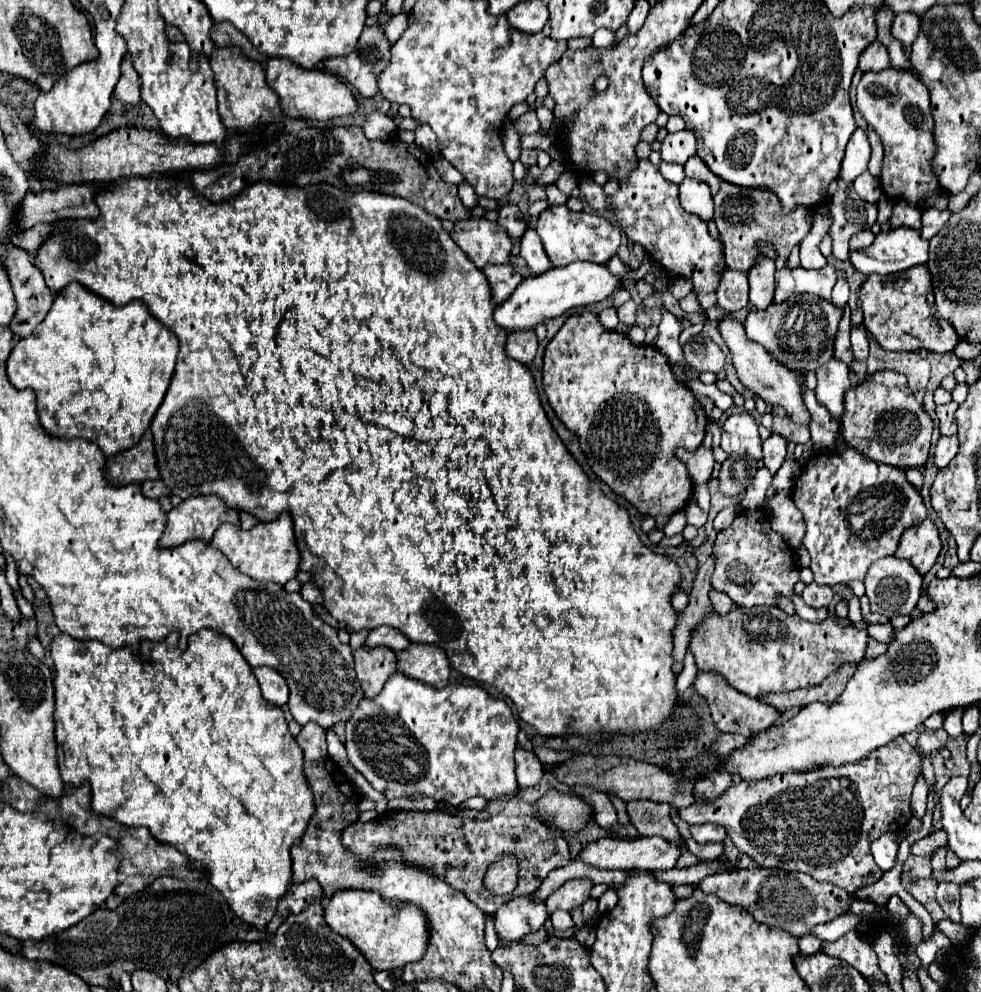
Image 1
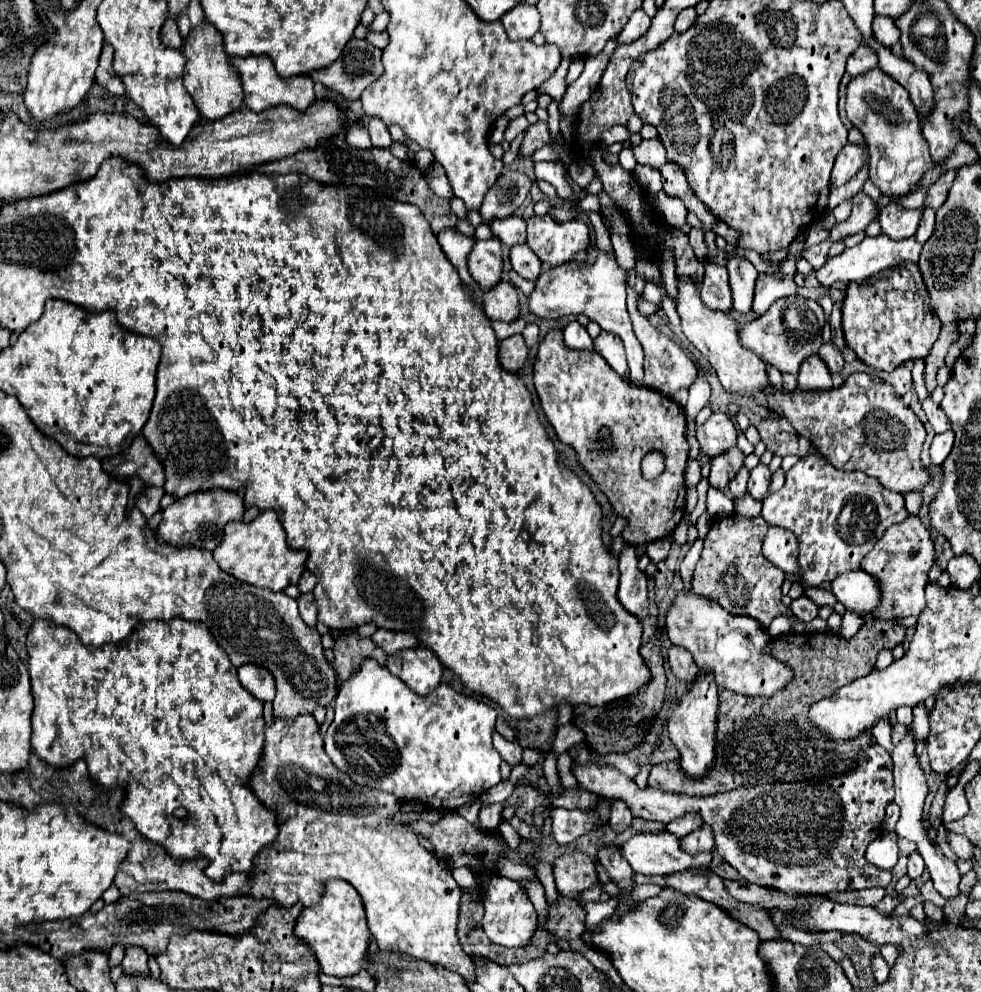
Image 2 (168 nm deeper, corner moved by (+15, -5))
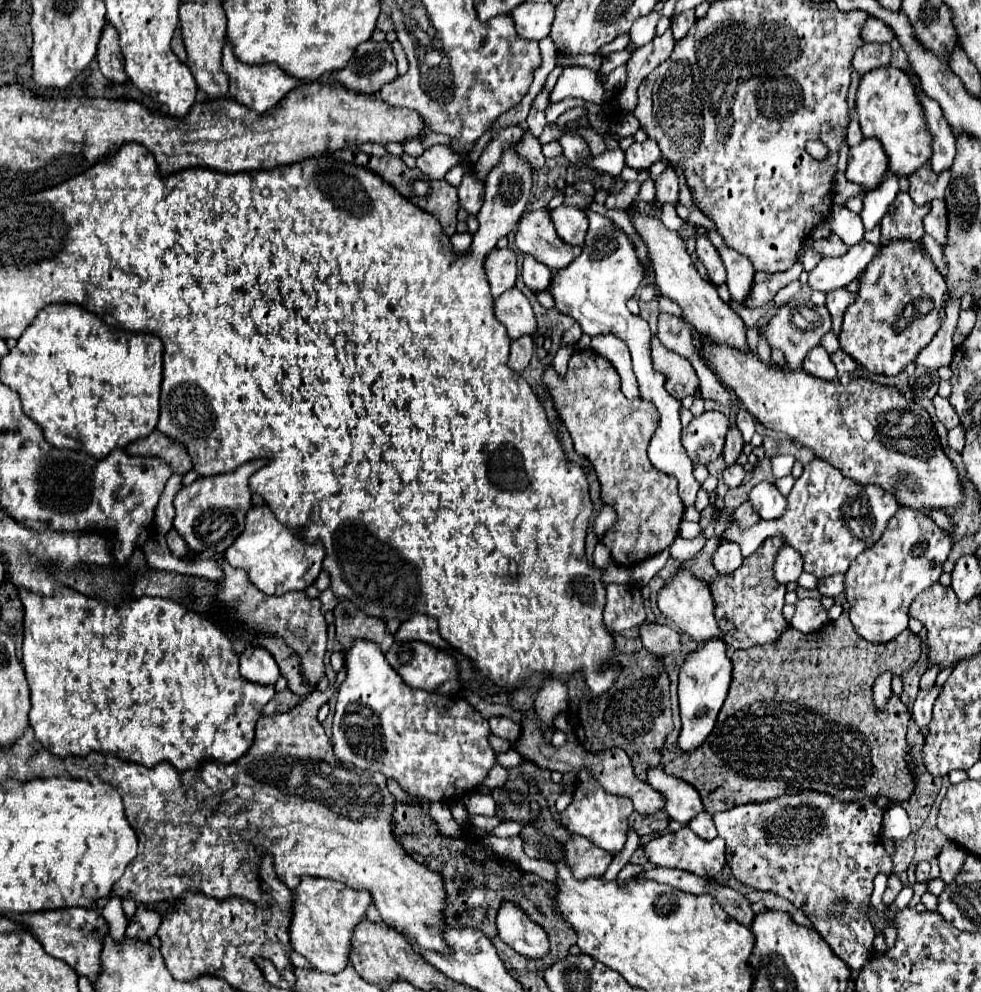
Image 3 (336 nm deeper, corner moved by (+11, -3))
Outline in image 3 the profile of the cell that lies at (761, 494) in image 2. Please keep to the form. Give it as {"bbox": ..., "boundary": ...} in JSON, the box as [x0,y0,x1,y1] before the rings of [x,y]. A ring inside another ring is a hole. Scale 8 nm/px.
{"bbox":[751,483,785,519],"boundary":[[[759,483],[751,491],[751,503],[761,519],[777,519],[785,511],[785,497],[771,483]]]}

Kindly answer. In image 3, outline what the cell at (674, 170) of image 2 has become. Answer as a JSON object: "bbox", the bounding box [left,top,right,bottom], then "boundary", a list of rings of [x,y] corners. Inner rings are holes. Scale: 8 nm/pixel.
{"bbox":[655,167,679,203],"boundary":[[[667,167],[657,179],[655,179],[655,197],[659,203],[675,203],[679,195],[677,187],[677,173]]]}

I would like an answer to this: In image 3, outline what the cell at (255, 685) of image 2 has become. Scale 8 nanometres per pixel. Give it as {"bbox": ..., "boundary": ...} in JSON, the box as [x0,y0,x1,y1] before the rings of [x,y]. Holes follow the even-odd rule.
{"bbox":[241,647,281,685],"boundary":[[[257,647],[245,649],[245,653],[241,653],[241,675],[251,683],[275,685],[281,673],[273,661],[273,655],[267,649]]]}

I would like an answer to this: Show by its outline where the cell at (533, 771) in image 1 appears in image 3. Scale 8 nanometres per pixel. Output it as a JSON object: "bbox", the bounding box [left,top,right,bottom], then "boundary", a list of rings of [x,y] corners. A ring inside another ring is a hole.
{"bbox":[489,717,521,743],"boundary":[[[491,717],[491,719],[489,719],[489,725],[491,725],[491,731],[493,731],[495,735],[499,735],[499,737],[511,741],[511,743],[517,741],[519,731],[521,731],[519,725],[517,725],[515,721],[511,721],[509,717]]]}

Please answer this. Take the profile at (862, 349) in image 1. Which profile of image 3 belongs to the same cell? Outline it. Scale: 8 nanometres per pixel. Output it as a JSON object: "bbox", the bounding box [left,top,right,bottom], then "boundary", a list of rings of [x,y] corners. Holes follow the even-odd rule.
{"bbox":[825,289,855,335],"boundary":[[[837,289],[833,293],[827,293],[827,301],[825,301],[825,307],[829,309],[831,313],[831,319],[833,319],[833,333],[839,335],[841,331],[841,321],[843,321],[843,313],[845,309],[855,301],[855,293],[849,293],[847,289]]]}

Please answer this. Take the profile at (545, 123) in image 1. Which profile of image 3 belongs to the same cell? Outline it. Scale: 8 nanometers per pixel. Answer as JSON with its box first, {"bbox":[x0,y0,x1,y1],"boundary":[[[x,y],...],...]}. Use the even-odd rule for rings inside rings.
{"bbox":[551,65,605,103],"boundary":[[[571,65],[565,67],[557,79],[555,89],[551,91],[551,101],[561,101],[565,97],[579,97],[591,103],[599,103],[605,91],[599,81],[599,75],[587,67]]]}

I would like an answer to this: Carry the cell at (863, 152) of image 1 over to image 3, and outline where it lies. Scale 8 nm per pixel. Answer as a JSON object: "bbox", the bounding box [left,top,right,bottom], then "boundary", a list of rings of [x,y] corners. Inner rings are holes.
{"bbox":[845,137,889,191],"boundary":[[[871,137],[863,139],[855,147],[849,147],[845,177],[861,185],[863,191],[873,191],[883,181],[887,167],[889,167],[889,157],[885,157],[881,141]]]}

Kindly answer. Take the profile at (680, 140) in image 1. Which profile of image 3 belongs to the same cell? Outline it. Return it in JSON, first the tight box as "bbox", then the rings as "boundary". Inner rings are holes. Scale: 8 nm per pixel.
{"bbox":[625,139,661,171],"boundary":[[[651,139],[643,141],[643,143],[633,143],[627,151],[625,151],[625,165],[637,171],[649,169],[657,159],[661,159],[661,151],[659,145]]]}

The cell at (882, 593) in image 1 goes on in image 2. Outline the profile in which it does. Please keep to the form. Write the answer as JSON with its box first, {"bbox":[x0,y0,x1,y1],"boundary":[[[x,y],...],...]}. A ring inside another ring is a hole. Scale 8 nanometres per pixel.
{"bbox":[833,571,881,617],"boundary":[[[847,571],[845,575],[839,575],[833,585],[833,595],[839,603],[845,605],[845,609],[859,613],[861,617],[869,617],[869,611],[877,607],[881,599],[881,591],[877,591],[877,579],[873,579],[865,571]]]}

